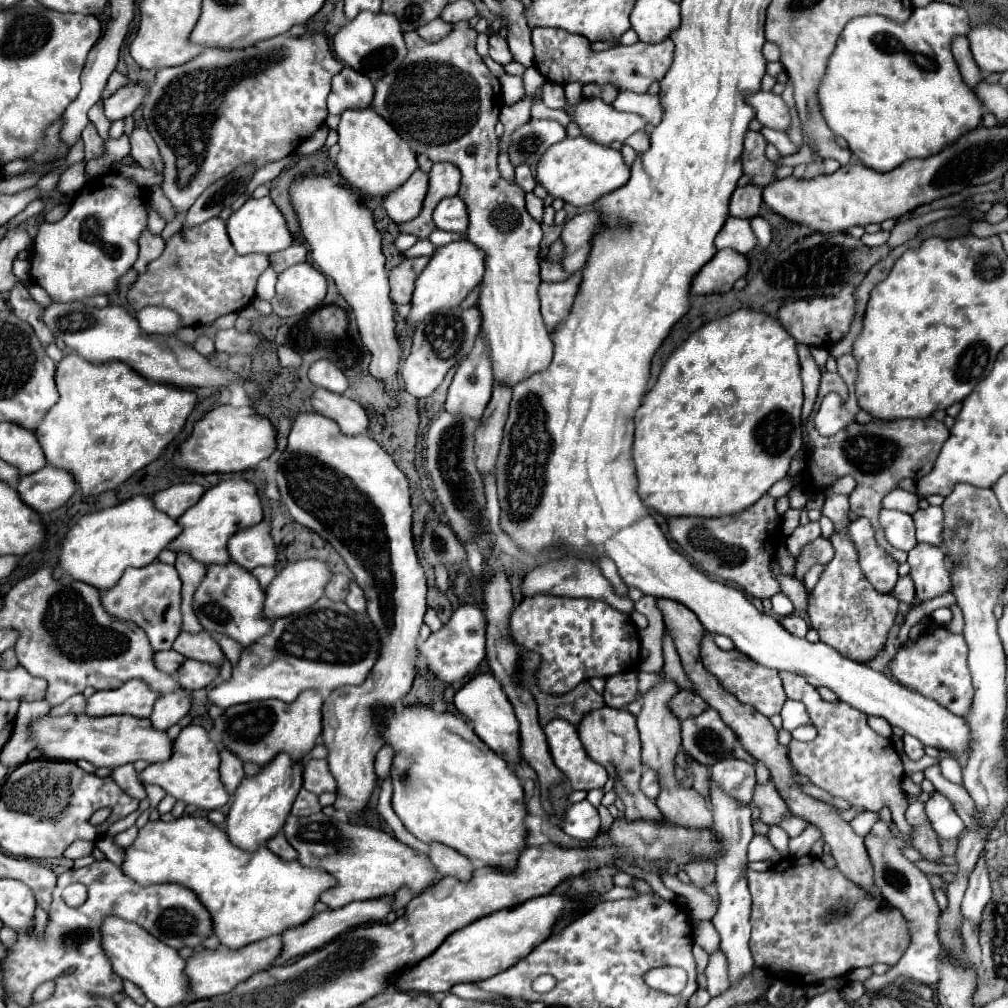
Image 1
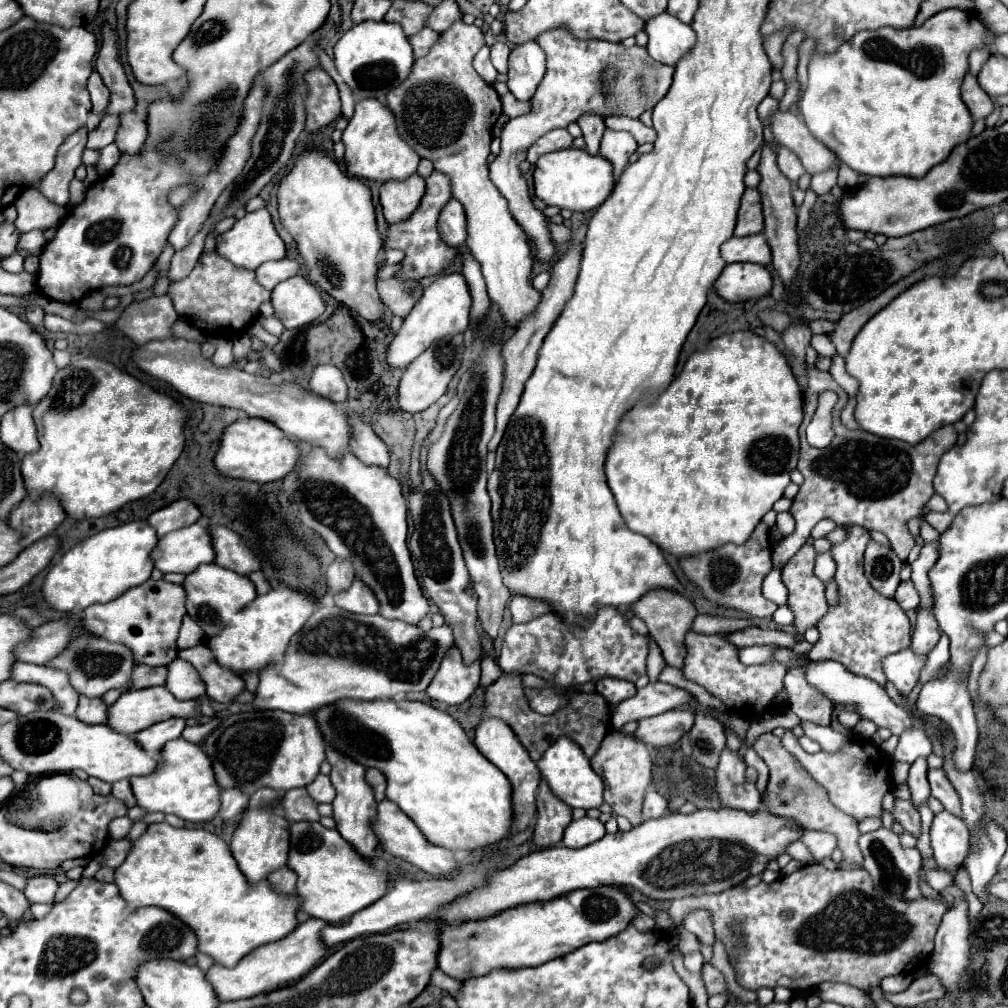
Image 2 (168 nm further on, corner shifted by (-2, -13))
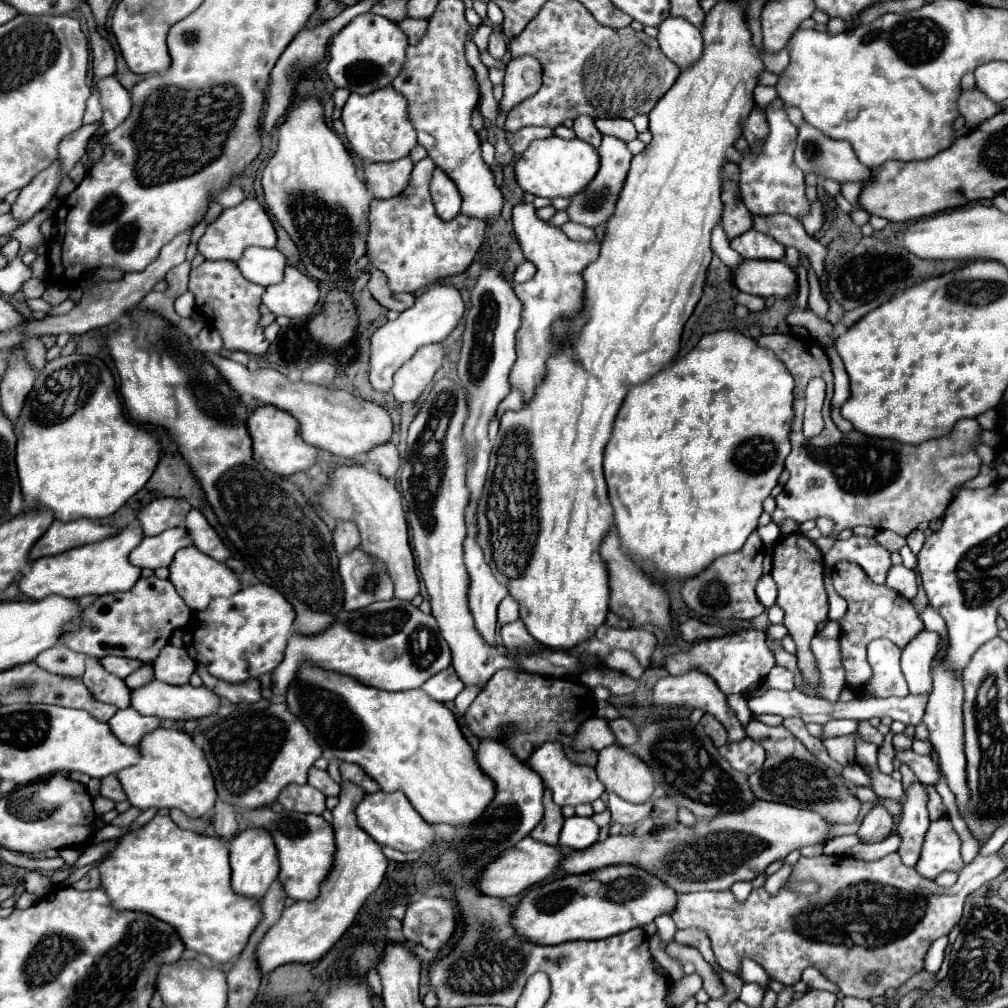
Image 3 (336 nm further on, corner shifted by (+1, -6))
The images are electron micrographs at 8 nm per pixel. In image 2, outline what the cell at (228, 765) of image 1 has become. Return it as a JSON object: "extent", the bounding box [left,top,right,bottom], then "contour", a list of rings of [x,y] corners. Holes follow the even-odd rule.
{"extent":[218,790,248,822],"contour":[[[224,790],[218,816],[222,818],[222,822],[230,822],[232,818],[238,818],[246,808],[248,808],[248,796],[236,790]]]}

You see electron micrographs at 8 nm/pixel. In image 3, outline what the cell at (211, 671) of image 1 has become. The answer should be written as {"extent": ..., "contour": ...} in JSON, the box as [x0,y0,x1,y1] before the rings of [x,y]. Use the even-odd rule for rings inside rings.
{"extent":[153,645,195,685],"contour":[[[167,645],[159,657],[153,661],[155,679],[171,683],[171,685],[185,685],[189,677],[195,673],[195,661],[187,657],[183,647]]]}

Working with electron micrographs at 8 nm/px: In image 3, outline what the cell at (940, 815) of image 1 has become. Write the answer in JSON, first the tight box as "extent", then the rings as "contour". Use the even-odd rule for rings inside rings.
{"extent":[915,817,963,879],"contour":[[[949,817],[931,821],[925,833],[923,853],[915,869],[927,879],[935,879],[941,871],[947,869],[959,871],[963,867],[959,849],[961,849],[961,839],[955,833]]]}

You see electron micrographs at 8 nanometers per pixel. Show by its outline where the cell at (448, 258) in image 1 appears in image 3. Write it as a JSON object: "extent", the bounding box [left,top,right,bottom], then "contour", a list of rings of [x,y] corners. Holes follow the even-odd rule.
{"extent":[369,281,465,391],"contour":[[[439,281],[435,285],[429,285],[423,295],[415,299],[415,305],[411,309],[405,309],[395,321],[387,321],[383,327],[379,327],[371,337],[371,373],[369,381],[377,391],[389,391],[393,385],[393,373],[409,361],[415,351],[429,343],[439,343],[451,331],[459,325],[459,321],[465,315],[465,303],[461,299],[459,289],[453,285]]]}

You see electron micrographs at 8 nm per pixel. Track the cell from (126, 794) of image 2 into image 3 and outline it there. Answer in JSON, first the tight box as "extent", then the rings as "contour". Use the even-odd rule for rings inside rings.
{"extent":[101,775,125,803],"contour":[[[107,775],[101,779],[101,795],[115,803],[125,801],[125,793],[123,793],[123,787],[121,787],[117,775]]]}

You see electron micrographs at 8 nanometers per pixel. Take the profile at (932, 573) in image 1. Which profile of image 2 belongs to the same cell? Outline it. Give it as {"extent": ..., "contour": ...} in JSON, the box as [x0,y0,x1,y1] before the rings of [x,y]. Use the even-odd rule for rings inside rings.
{"extent":[910,608,940,656],"contour":[[[920,608],[910,648],[920,656],[928,656],[928,652],[938,644],[938,640],[940,640],[940,632],[938,632],[934,612]]]}

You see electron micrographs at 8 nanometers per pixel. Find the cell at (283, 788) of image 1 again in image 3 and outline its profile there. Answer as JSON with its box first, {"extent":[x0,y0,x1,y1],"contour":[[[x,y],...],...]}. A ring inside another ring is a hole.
{"extent":[229,827,279,899],"contour":[[[247,827],[245,831],[237,833],[237,837],[233,837],[229,853],[231,853],[231,871],[233,871],[231,885],[235,893],[261,899],[269,889],[269,885],[279,875],[279,857],[277,857],[277,847],[271,833],[267,829]]]}

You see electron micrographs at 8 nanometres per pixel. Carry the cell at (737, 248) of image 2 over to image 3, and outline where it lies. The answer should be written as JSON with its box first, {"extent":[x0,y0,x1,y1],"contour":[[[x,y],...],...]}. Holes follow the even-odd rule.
{"extent":[729,229,785,261],"contour":[[[755,229],[731,239],[729,245],[743,259],[773,259],[773,261],[779,261],[785,255],[783,245],[779,245],[777,241],[773,241],[773,237],[767,237],[765,233],[759,233]]]}

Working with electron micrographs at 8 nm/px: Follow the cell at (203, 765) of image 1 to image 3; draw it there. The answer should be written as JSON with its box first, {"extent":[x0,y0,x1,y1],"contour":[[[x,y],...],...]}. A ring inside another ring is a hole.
{"extent":[117,727,215,817],"contour":[[[159,727],[141,739],[139,749],[141,749],[139,765],[127,767],[117,773],[125,789],[127,801],[133,807],[139,807],[141,811],[149,807],[157,807],[157,809],[177,807],[189,817],[203,817],[213,811],[213,803],[215,803],[213,775],[203,755],[203,749],[195,745],[189,733],[179,729]]]}

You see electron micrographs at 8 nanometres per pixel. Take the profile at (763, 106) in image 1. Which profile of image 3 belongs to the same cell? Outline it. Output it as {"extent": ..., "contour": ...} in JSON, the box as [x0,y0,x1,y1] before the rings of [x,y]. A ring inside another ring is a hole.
{"extent":[795,121,871,181],"contour":[[[803,121],[799,125],[799,137],[797,137],[797,149],[795,149],[795,163],[803,173],[815,173],[819,177],[827,177],[833,181],[867,181],[871,177],[871,169],[859,163],[857,155],[853,153],[853,147],[847,141],[835,141],[823,135],[819,129]]]}

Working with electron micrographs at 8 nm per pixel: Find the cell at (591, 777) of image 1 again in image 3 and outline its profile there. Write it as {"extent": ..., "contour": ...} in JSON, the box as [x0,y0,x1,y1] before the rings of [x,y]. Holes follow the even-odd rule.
{"extent":[527,741,605,805],"contour":[[[549,741],[549,745],[541,745],[537,747],[537,751],[533,751],[533,755],[529,757],[527,761],[531,765],[531,769],[535,769],[545,787],[549,787],[553,791],[553,801],[557,805],[579,805],[579,803],[593,803],[595,799],[601,797],[601,793],[605,791],[603,783],[597,779],[597,773],[593,767],[589,765],[577,765],[573,763],[565,751],[563,751],[563,745],[557,745],[557,741]]]}

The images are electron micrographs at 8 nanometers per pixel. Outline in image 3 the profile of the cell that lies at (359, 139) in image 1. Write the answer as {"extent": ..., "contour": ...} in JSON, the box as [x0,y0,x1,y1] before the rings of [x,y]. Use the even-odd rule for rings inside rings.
{"extent":[341,85,417,163],"contour":[[[389,85],[369,95],[351,93],[343,107],[341,121],[345,125],[345,135],[351,151],[363,161],[371,163],[397,161],[401,157],[407,157],[409,151],[417,145],[417,133],[407,119],[407,99]]]}

